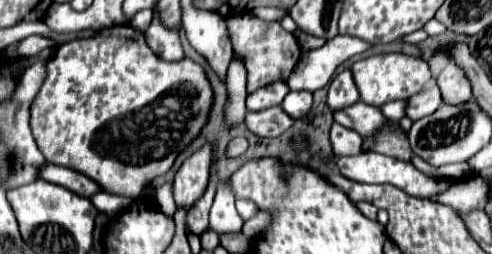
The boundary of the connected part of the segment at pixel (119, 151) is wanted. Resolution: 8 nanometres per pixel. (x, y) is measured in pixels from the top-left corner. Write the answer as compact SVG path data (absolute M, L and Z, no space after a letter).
M130 25L98 31L90 39L70 41L58 47L58 55L46 63L46 77L30 105L30 129L48 163L70 167L100 185L102 191L138 197L146 183L164 175L180 149L188 145L208 121L212 87L204 69L192 59L176 65L158 61L144 41L144 33Z

